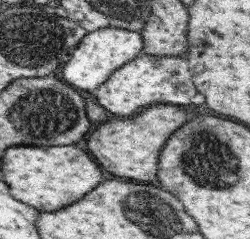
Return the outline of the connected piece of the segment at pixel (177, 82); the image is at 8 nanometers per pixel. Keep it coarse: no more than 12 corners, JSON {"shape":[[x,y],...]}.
{"shape":[[137,55],[93,93],[117,117],[189,104],[188,62]]}

